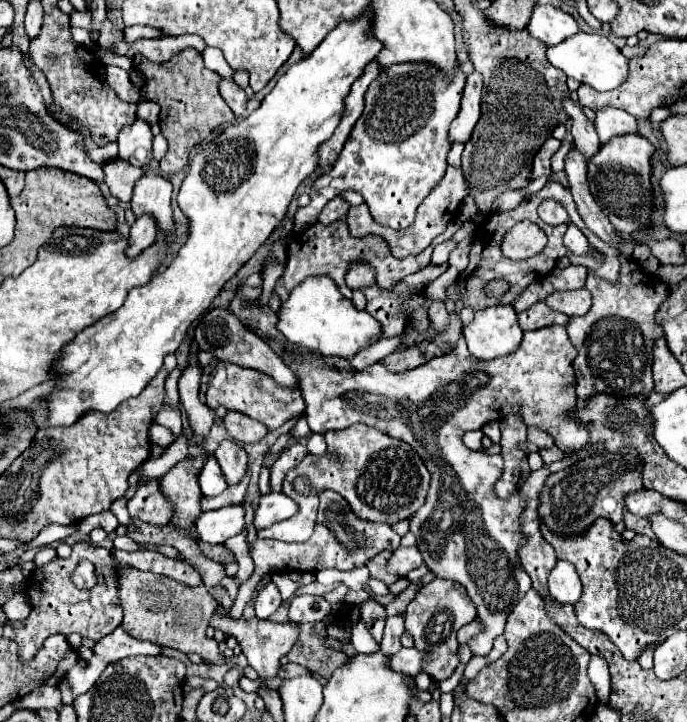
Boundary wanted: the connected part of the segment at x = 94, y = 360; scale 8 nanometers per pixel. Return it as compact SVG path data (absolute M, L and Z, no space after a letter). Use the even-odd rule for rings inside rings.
M368 6L356 22L340 22L340 26L332 30L312 54L292 64L288 72L278 78L274 90L250 116L242 118L238 124L226 126L220 134L214 132L198 146L178 194L178 204L190 220L188 242L180 248L178 256L164 272L158 272L146 286L132 288L124 306L82 330L62 350L58 360L58 382L62 392L48 396L50 426L70 426L88 410L112 412L124 400L138 396L162 368L164 358L178 350L188 326L204 310L208 310L224 282L230 280L254 256L272 230L282 222L296 188L318 166L318 148L334 134L342 118L344 100L350 86L382 50L382 42L370 34L372 14L374 10Z

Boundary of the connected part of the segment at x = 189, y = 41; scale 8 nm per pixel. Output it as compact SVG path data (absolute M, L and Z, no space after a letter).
M166 36L166 38L152 38L152 40L138 38L134 42L126 42L124 38L120 38L114 44L114 52L120 56L128 56L128 58L142 54L152 62L166 62L174 54L184 50L186 46L192 46L198 52L202 52L206 48L204 40L200 40L198 36Z

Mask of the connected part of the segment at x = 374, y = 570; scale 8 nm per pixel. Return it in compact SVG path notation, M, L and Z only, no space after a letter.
M386 550L386 552L382 552L382 554L378 554L378 556L374 556L366 566L370 568L370 576L372 578L380 578L382 582L386 582L386 584L392 584L392 582L396 582L398 580L398 576L394 576L394 574L386 574L386 562L390 560L390 550Z

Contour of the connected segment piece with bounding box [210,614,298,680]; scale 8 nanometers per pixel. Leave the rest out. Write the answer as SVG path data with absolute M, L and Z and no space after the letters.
M214 614L212 622L210 622L212 628L220 628L224 634L228 636L236 636L240 646L242 646L242 652L246 654L250 666L258 672L260 680L268 680L268 678L276 678L278 676L278 670L280 670L280 658L286 656L292 648L292 644L296 642L298 638L298 624L294 622L284 622L284 624L276 624L276 622L270 622L270 620L230 620L228 614L224 616L218 616Z

